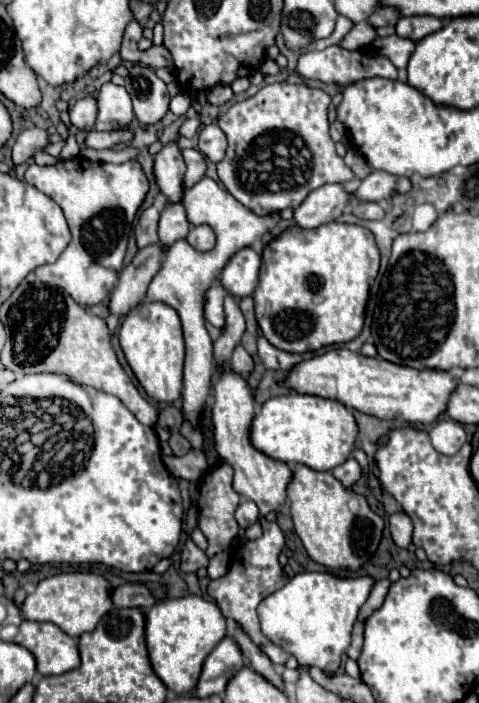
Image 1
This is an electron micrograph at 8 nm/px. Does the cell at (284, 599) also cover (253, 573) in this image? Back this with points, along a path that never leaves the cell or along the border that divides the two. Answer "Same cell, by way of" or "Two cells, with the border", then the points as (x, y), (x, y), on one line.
Two cells, with the border (290, 577), (289, 582), (283, 588), (278, 592), (273, 592), (273, 594), (267, 596), (259, 604), (257, 612), (263, 634), (291, 656)

